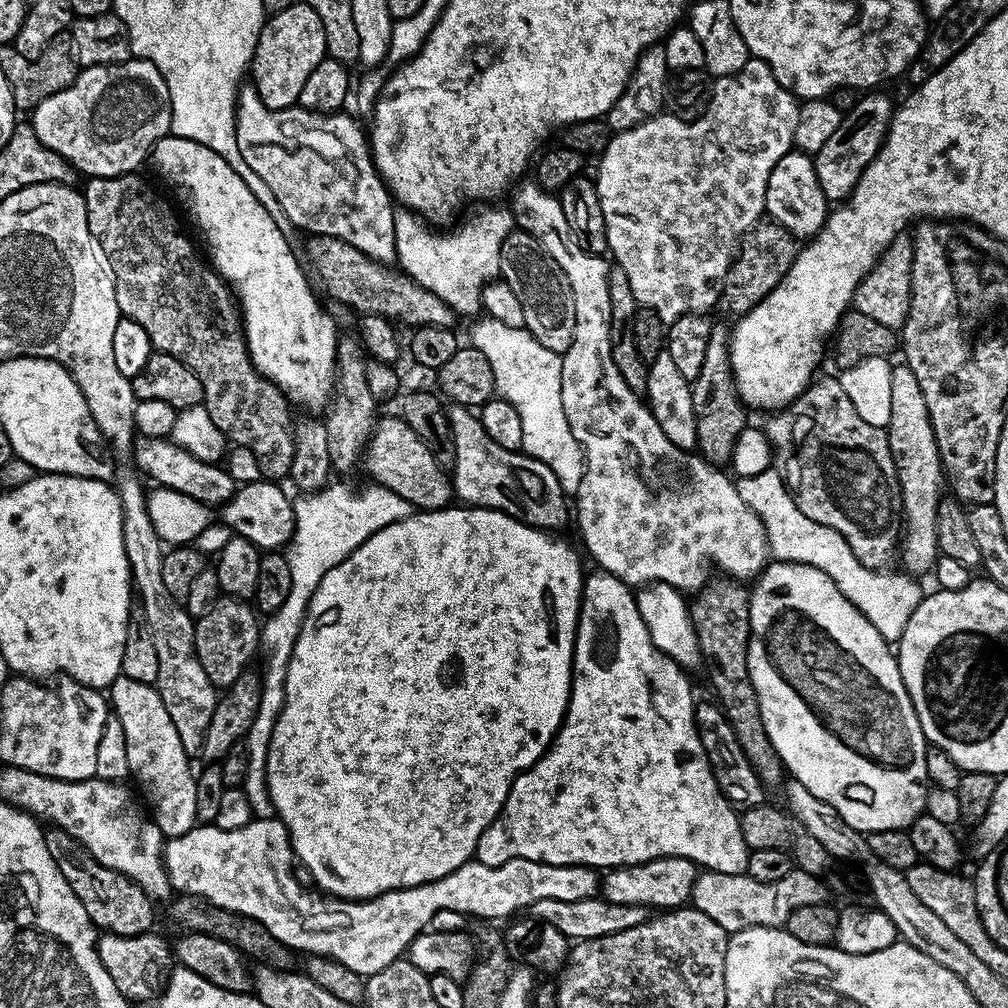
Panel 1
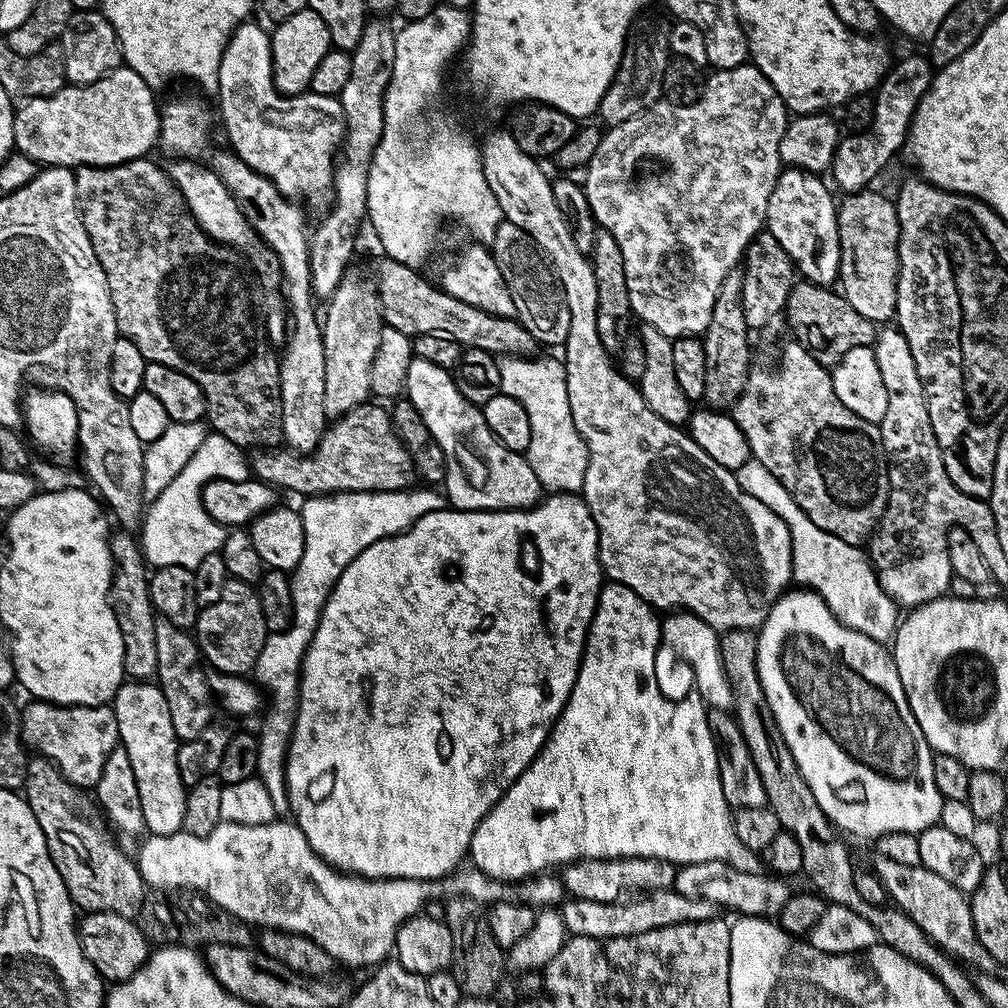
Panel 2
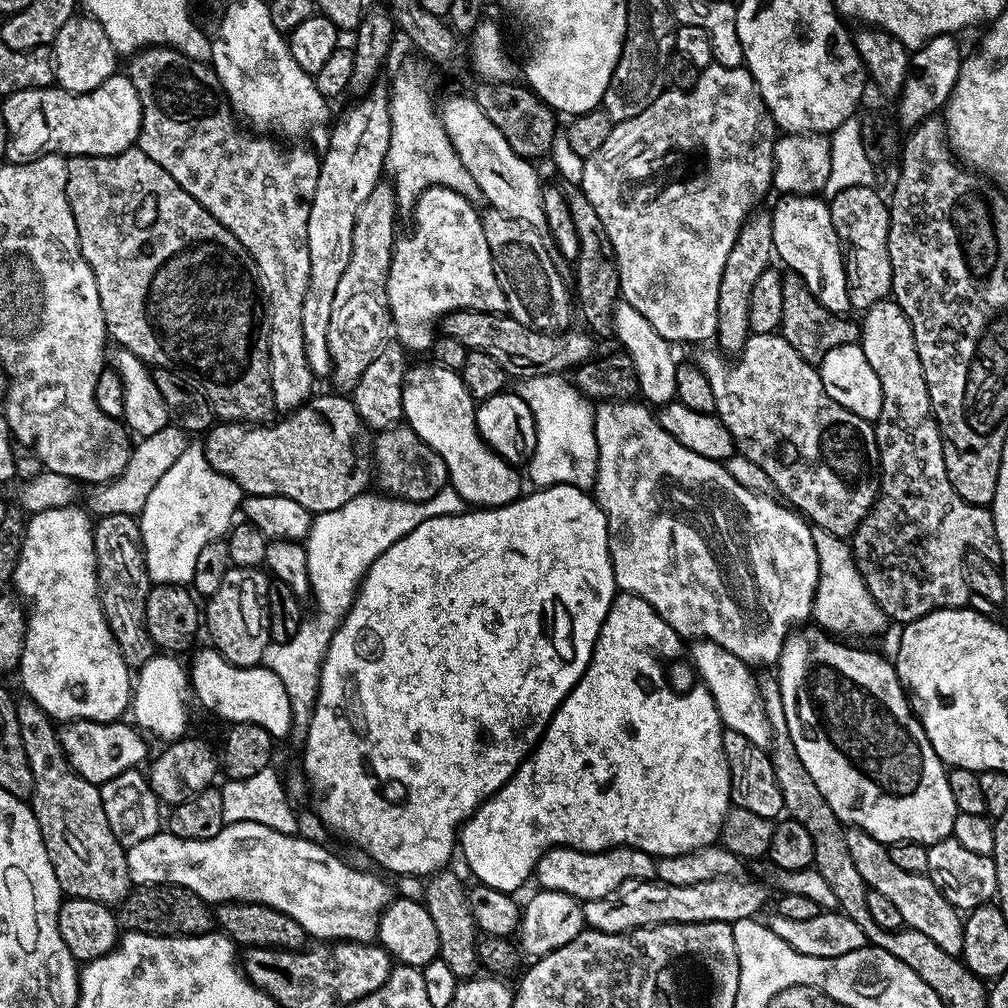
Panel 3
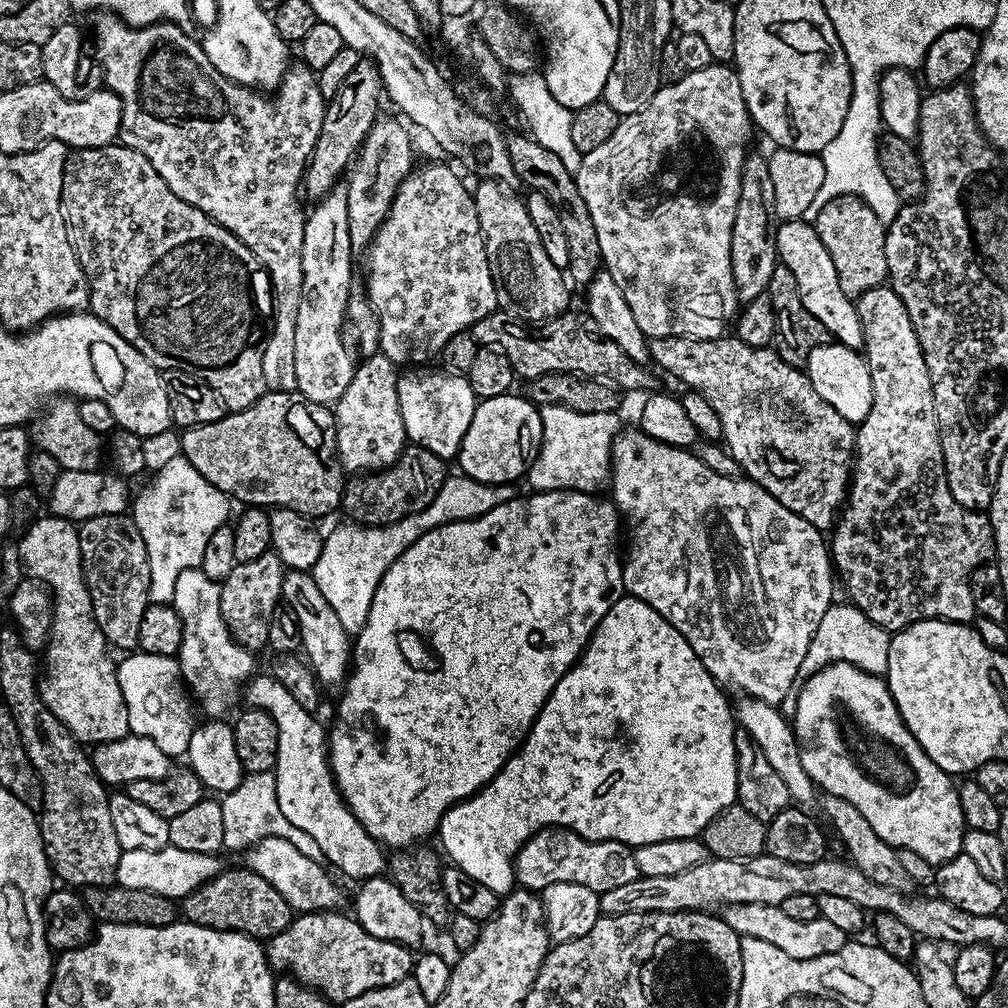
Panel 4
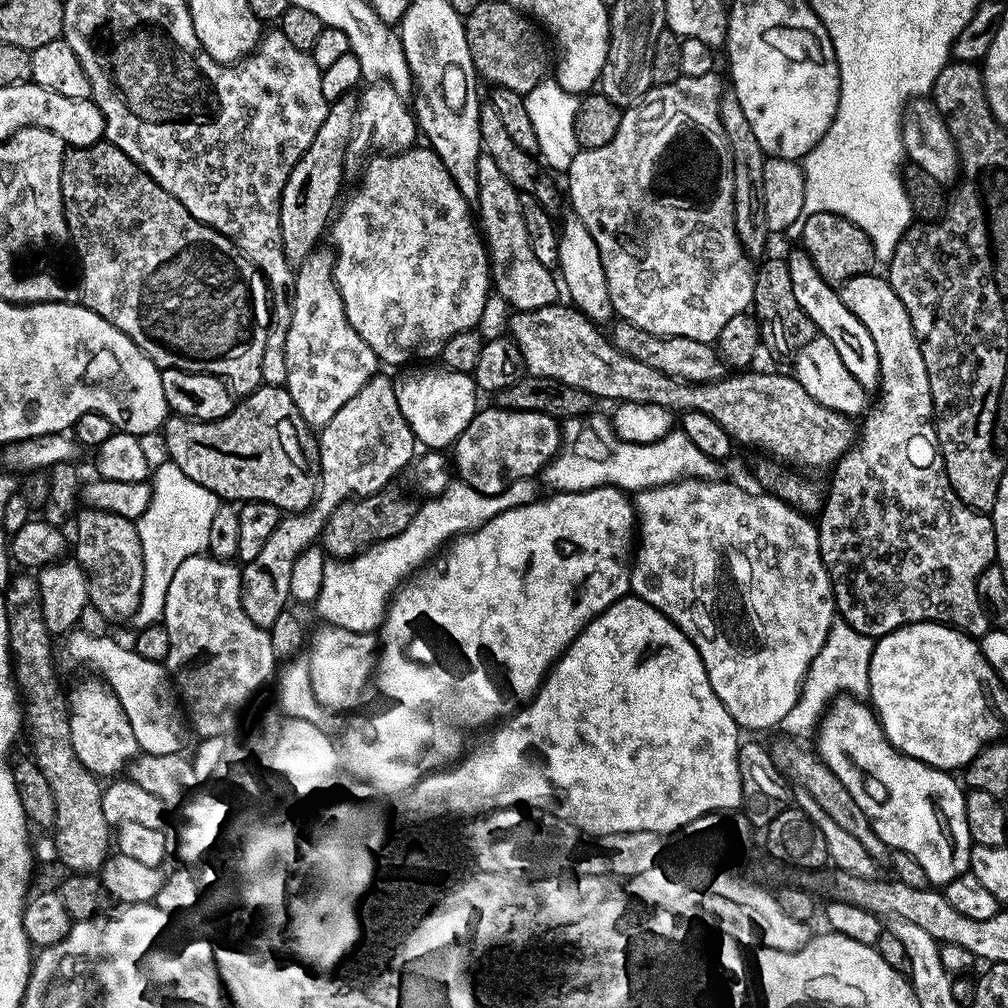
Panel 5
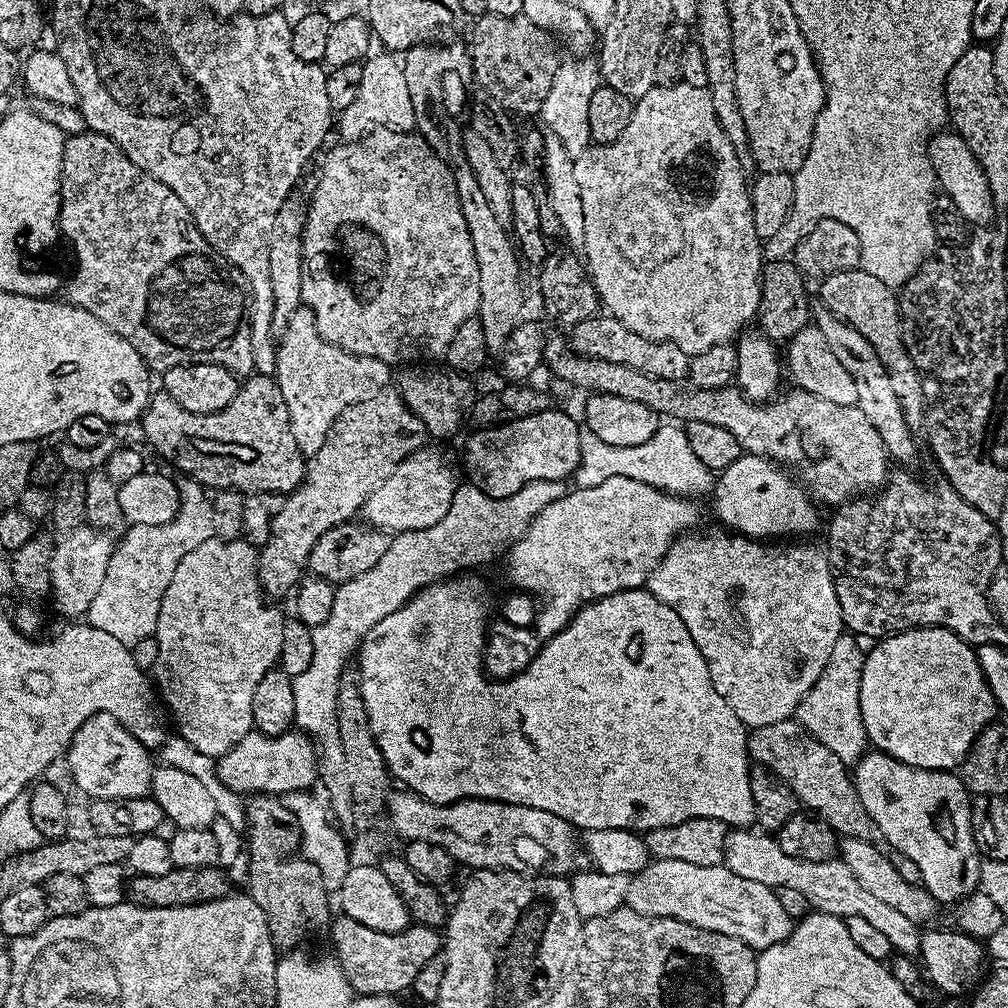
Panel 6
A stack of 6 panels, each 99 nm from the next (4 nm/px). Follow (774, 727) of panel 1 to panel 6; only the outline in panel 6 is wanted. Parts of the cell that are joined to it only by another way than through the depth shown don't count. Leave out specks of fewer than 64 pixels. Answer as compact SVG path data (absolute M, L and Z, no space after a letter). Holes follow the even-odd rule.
M868 750L854 764L854 783L858 798L862 798L862 806L866 806L866 814L870 814L876 824L877 833L888 839L889 849L906 854L906 858L918 865L918 870L922 870L924 887L937 902L952 906L956 901L977 891L982 857L976 851L976 843L972 837L970 796L959 775L948 770L915 768L887 756L884 752Z

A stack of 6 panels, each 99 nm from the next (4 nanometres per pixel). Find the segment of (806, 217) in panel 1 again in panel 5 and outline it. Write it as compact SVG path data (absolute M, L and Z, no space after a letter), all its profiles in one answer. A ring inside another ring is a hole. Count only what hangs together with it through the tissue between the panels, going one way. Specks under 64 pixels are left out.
M797 250L787 253L786 259L794 298L798 298L798 306L802 306L804 313L814 322L817 333L834 342L834 350L838 350L838 358L842 358L846 370L850 370L850 374L858 378L865 393L875 393L880 387L880 363L878 346L874 346L874 338L870 338L870 330L866 330L866 326L862 326L862 322L858 322L858 318L845 306L839 291L828 284L822 278L822 274L818 274L807 252Z

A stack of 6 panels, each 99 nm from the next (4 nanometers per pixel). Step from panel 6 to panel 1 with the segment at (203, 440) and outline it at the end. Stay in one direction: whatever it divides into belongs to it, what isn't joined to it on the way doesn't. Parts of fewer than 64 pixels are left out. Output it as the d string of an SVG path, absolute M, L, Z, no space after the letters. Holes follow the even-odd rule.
M381 415L372 429L372 439L368 441L362 457L363 471L373 476L375 483L386 490L394 490L398 498L406 498L416 510L435 510L447 508L453 503L454 489L451 475L445 465L438 462L438 458L418 438L413 428L409 428L399 415Z

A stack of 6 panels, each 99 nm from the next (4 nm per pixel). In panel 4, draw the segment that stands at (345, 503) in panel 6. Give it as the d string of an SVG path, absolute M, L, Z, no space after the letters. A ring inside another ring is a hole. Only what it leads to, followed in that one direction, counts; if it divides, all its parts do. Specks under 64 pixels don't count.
M383 354L361 359L356 373L334 405L336 451L348 474L368 474L391 466L403 454L408 435L398 406L398 366ZM270 550L262 554L262 558L254 558L245 564L236 563L234 570L230 570L230 574L220 584L222 618L243 648L259 650L267 645L272 615L276 613L281 599L285 571L286 567L278 553Z

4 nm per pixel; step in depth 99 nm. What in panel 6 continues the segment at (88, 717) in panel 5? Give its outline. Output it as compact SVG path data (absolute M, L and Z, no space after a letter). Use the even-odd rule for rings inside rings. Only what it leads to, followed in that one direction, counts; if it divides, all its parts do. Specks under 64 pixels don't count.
M97 712L74 734L68 745L66 761L72 771L72 780L92 800L117 800L149 795L152 786L154 763L149 749L138 742L114 718L105 712Z

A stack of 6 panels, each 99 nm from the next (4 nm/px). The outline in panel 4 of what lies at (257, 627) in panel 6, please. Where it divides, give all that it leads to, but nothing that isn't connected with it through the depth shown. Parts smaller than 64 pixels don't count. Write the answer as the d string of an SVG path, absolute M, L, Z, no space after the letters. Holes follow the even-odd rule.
M200 567L188 568L178 574L170 603L182 622L182 646L178 659L187 691L194 697L199 711L201 708L205 712L205 717L227 717L236 699L237 702L241 699L242 689L257 671L253 649L243 648L232 636L222 618L220 584L211 580Z

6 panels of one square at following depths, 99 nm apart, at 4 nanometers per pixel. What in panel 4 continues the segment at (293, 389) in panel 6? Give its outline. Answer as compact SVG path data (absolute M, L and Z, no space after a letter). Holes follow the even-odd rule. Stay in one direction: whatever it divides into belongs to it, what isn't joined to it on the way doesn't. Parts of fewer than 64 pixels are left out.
M337 186L332 189L332 191L328 192L323 196L322 199L315 201L314 207L316 208L313 212L309 211L307 213L306 219L304 221L304 237L302 238L302 298L298 302L298 322L294 326L294 374L296 375L296 386L301 396L304 397L305 400L309 400L310 402L318 402L319 404L326 404L329 406L335 405L336 401L340 399L341 394L346 390L346 386L350 386L350 382L354 378L354 374L356 373L356 365L358 363L357 357L354 355L352 357L352 352L348 349L348 344L344 341L344 328L346 332L346 317L348 315L348 298L352 295L354 291L354 285L352 285L352 255L354 255L354 249L352 243L350 242L350 222L348 221L348 189L344 186Z

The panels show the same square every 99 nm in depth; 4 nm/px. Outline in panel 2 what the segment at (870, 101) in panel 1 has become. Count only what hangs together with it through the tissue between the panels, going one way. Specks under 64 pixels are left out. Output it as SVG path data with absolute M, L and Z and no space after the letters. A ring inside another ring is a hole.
M927 55L908 56L905 60L897 59L892 67L888 69L888 73L884 75L884 79L880 81L875 89L874 97L876 105L874 106L873 122L864 132L854 132L845 135L841 139L840 145L836 148L836 153L832 159L830 169L831 183L837 189L841 188L841 193L862 192L869 187L871 180L876 180L880 176L880 171L891 162L897 155L901 155L904 144L908 140L908 128L912 124L914 114L918 110L918 106L922 102L924 95L928 93L928 88L932 84L934 69L932 61Z

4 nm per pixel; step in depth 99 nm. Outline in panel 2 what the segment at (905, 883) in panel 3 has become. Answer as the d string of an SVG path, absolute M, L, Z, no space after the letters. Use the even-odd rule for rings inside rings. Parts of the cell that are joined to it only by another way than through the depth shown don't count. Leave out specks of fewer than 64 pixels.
M877 854L872 858L870 867L882 882L882 886L886 886L889 901L905 916L909 916L941 951L965 965L973 964L974 967L980 968L976 970L981 973L992 974L997 971L996 960L990 958L990 954L986 954L986 950L978 942L978 936L974 934L972 906L965 892L950 886L946 878L926 870L923 864L899 865L893 859Z

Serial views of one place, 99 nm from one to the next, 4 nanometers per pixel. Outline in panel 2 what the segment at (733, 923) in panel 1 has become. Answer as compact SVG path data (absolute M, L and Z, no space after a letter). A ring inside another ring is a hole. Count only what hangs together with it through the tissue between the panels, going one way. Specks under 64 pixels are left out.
M715 860L714 862L694 862L693 864L681 864L676 869L676 882L675 882L675 890L678 894L686 894L686 898L702 898L706 902L710 902L711 904L716 905L717 909L724 910L724 908L729 908L730 911L736 912L732 914L739 914L740 916L763 916L765 918L776 918L779 917L780 911L783 906L786 905L788 897L790 895L790 889L787 888L785 881L783 879L777 878L772 874L746 874L743 872L741 868L735 868L734 866L730 866L726 862L718 862Z

